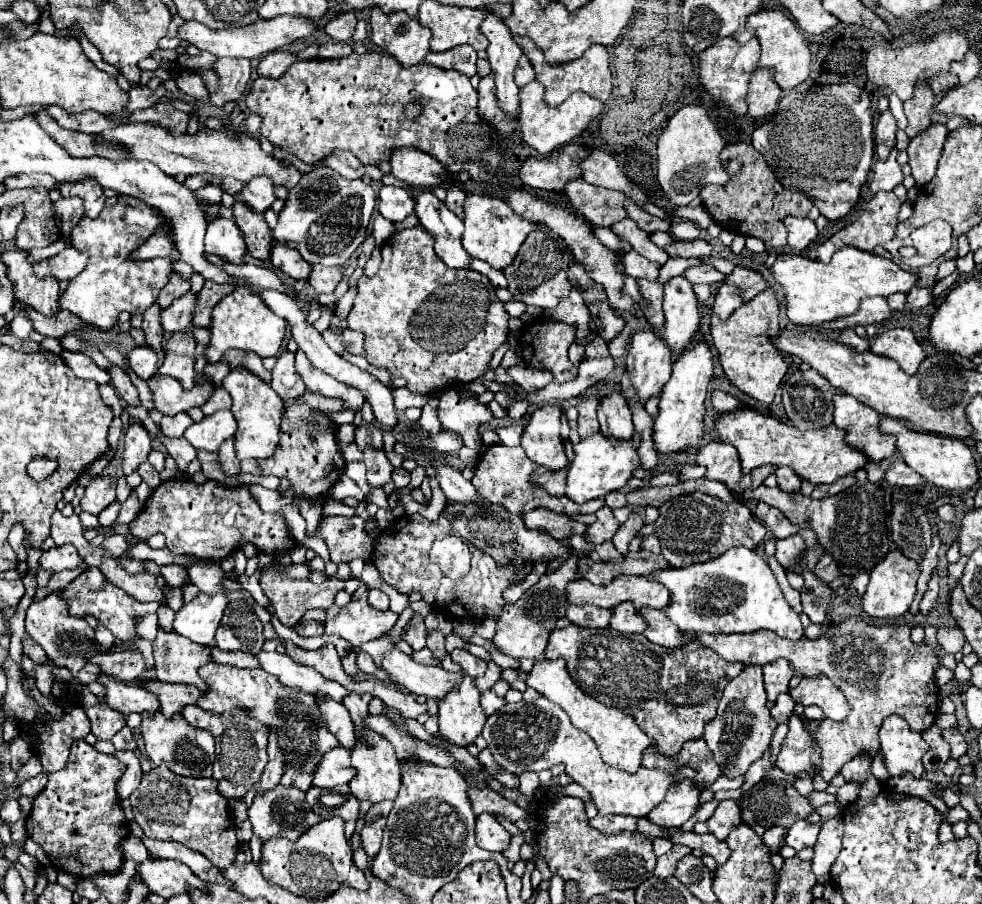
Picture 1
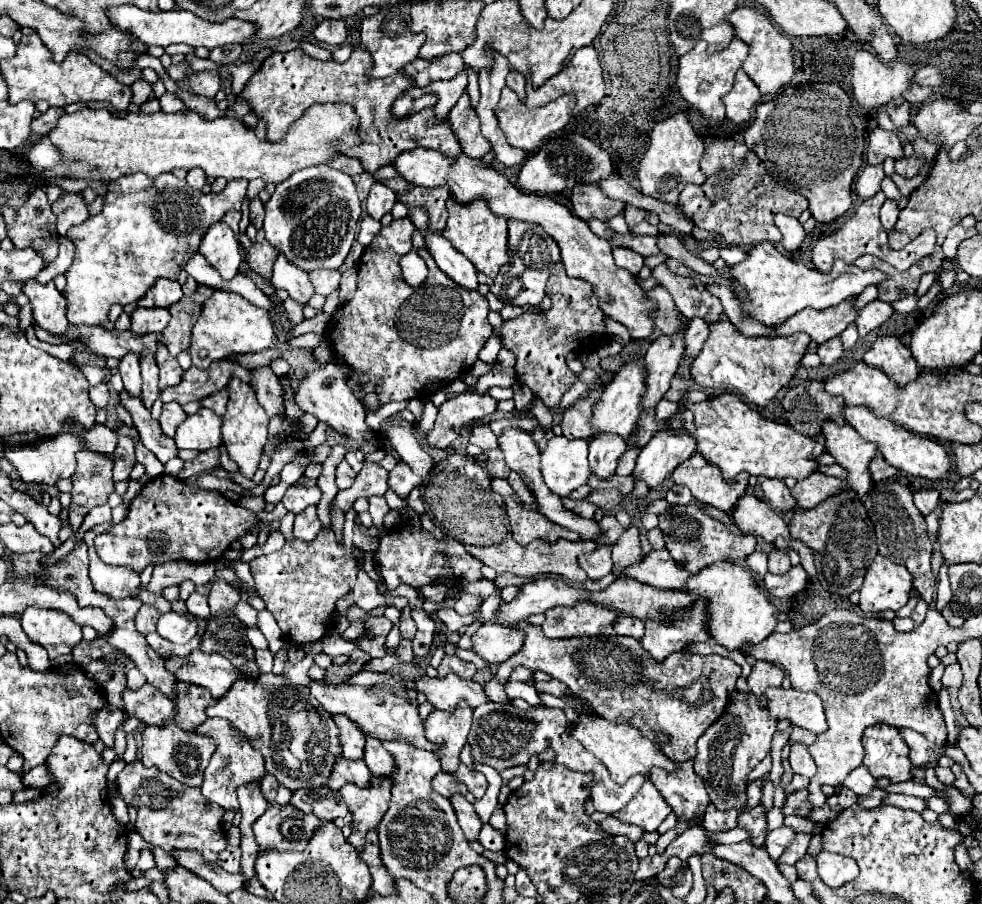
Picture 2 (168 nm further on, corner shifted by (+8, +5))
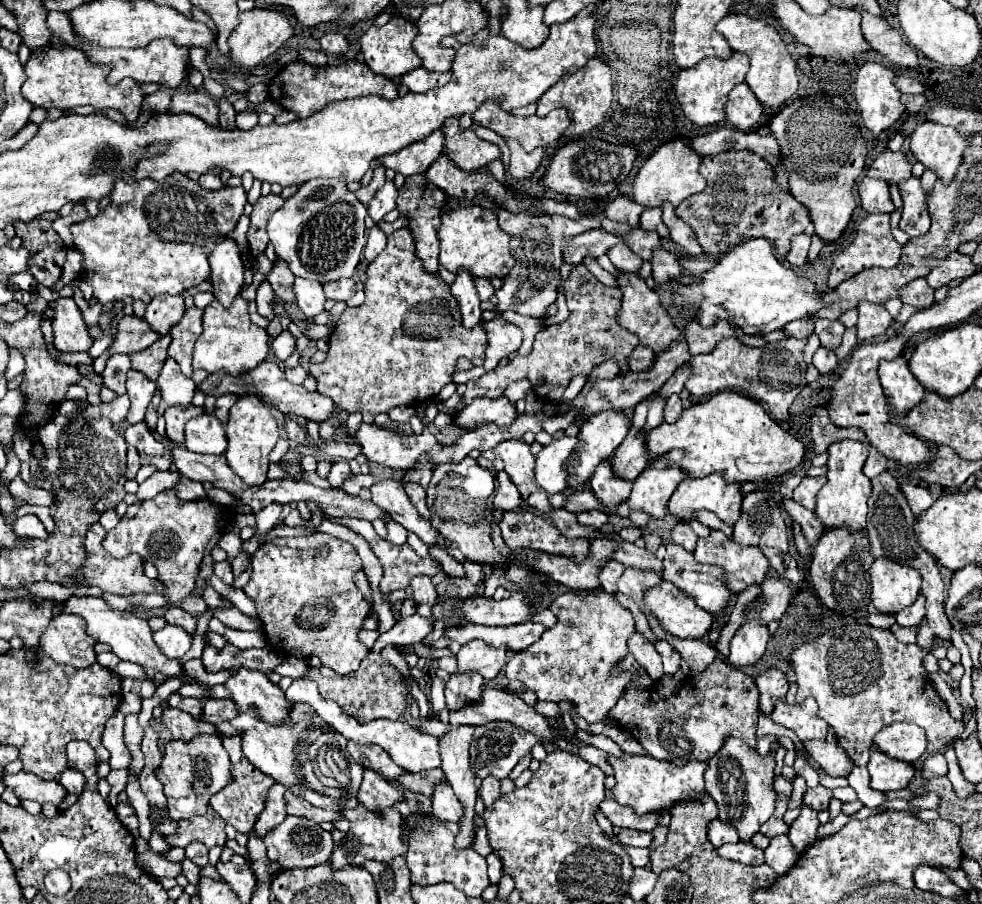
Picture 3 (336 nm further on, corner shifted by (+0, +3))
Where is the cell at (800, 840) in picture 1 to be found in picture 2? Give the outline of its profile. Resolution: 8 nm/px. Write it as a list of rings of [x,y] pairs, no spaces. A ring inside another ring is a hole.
[[[782,826],[782,828],[772,830],[766,836],[766,848],[768,848],[768,854],[772,856],[772,860],[776,860],[792,844],[792,840],[796,838],[796,834],[798,832],[792,826]]]

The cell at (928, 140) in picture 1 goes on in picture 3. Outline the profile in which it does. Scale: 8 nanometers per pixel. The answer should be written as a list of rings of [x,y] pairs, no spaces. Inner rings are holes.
[[[908,178],[908,182],[902,182],[900,186],[900,196],[902,196],[902,220],[900,220],[900,230],[904,230],[908,236],[922,236],[930,228],[930,218],[926,210],[926,196],[922,192],[920,180],[918,178]]]

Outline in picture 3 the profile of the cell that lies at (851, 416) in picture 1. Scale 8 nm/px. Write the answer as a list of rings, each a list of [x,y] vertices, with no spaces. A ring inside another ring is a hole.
[[[856,440],[836,442],[828,448],[828,482],[822,486],[816,498],[816,518],[824,524],[826,530],[832,528],[848,528],[852,532],[860,532],[866,528],[868,514],[868,498],[870,498],[870,480],[862,474],[862,466],[868,458],[868,446]]]

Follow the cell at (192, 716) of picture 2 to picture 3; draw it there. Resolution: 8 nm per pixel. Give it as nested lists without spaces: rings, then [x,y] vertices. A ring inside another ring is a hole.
[[[218,698],[204,700],[204,720],[218,726],[218,730],[226,736],[240,734],[240,730],[236,730],[230,724],[238,714],[240,712],[236,710],[236,704],[232,700],[218,700]]]

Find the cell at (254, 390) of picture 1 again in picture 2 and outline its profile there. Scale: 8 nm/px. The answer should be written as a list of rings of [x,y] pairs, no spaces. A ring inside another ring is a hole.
[[[232,378],[230,384],[228,384],[228,394],[230,394],[230,400],[228,400],[228,406],[226,406],[226,414],[222,416],[222,420],[224,420],[222,442],[228,450],[230,460],[234,460],[238,464],[240,472],[246,478],[252,478],[254,472],[258,470],[262,448],[268,442],[268,422],[270,422],[270,418],[268,418],[266,410],[258,404],[256,392],[250,388],[250,384],[246,384],[238,378]]]

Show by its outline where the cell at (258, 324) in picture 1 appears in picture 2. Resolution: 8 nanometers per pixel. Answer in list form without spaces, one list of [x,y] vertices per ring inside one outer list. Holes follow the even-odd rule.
[[[214,290],[214,294],[204,302],[202,314],[192,330],[192,344],[188,352],[192,356],[194,366],[208,368],[212,360],[222,360],[232,352],[246,354],[272,348],[274,340],[274,324],[268,312],[256,308],[254,304],[248,304],[248,300],[244,300],[240,294]]]

